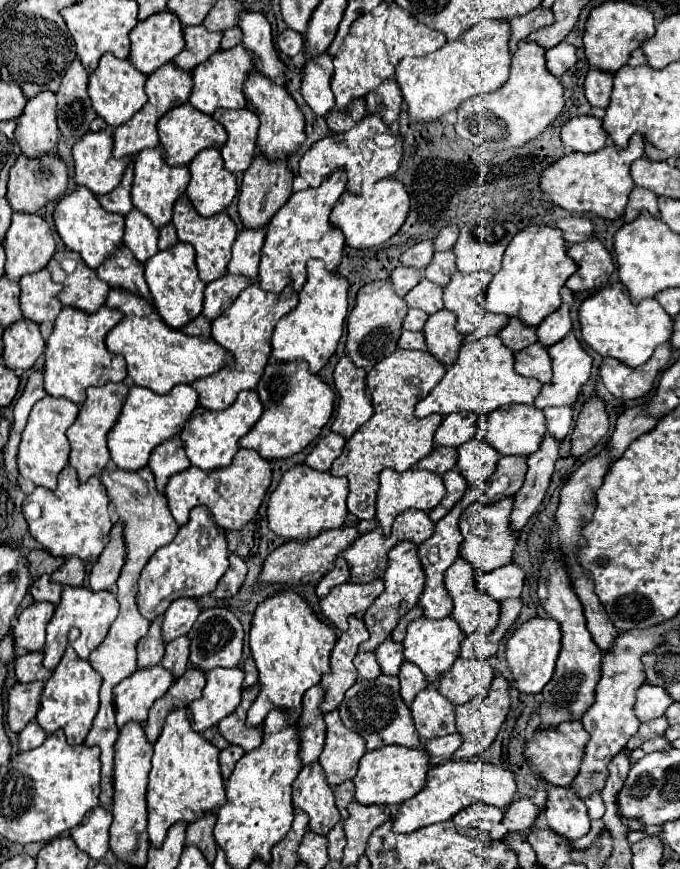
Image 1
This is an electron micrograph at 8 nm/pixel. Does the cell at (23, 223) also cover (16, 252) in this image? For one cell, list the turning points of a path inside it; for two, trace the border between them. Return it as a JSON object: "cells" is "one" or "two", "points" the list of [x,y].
{"cells":"one","points":[[11,237]]}

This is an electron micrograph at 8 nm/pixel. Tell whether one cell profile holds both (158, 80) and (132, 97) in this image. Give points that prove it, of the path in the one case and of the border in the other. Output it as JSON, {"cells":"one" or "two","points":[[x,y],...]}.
{"cells":"two","points":[[113,129],[126,123],[147,103],[148,97],[145,91],[145,83],[148,76]]}

